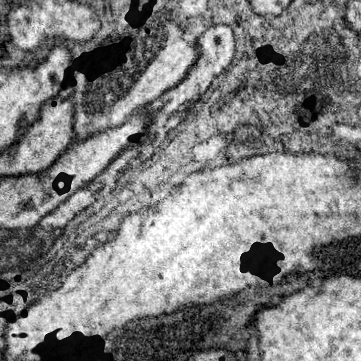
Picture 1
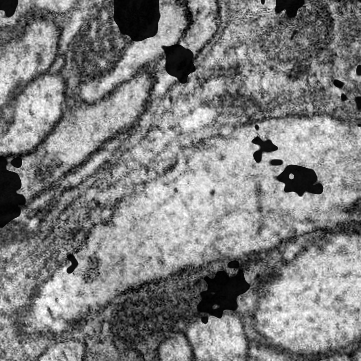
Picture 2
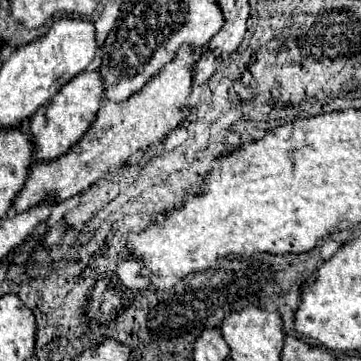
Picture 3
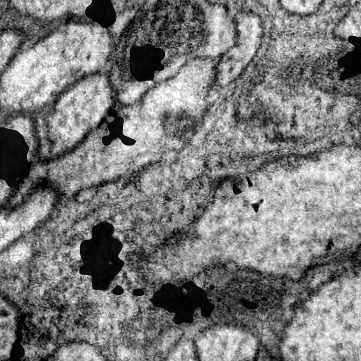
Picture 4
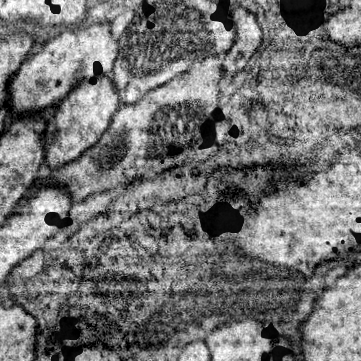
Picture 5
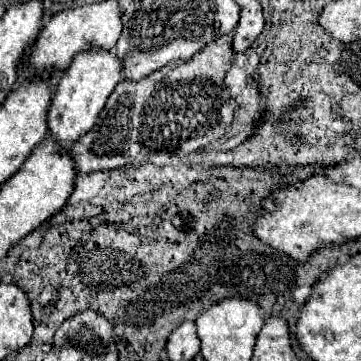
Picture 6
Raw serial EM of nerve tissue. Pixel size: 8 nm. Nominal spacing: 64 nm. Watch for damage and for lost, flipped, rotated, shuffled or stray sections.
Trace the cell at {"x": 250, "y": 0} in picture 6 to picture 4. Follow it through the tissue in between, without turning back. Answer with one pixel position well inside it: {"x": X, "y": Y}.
{"x": 249, "y": 27}

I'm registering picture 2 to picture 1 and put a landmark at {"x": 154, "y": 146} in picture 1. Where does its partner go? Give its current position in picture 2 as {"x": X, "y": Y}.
{"x": 141, "y": 121}

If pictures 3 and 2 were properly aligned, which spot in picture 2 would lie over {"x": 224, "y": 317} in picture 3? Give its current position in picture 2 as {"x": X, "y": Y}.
{"x": 187, "y": 314}

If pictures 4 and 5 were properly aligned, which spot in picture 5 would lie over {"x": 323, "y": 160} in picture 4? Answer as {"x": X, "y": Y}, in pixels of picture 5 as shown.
{"x": 325, "y": 156}

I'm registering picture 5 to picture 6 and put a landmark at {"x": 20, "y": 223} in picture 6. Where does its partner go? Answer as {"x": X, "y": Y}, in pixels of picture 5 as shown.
{"x": 27, "y": 243}

